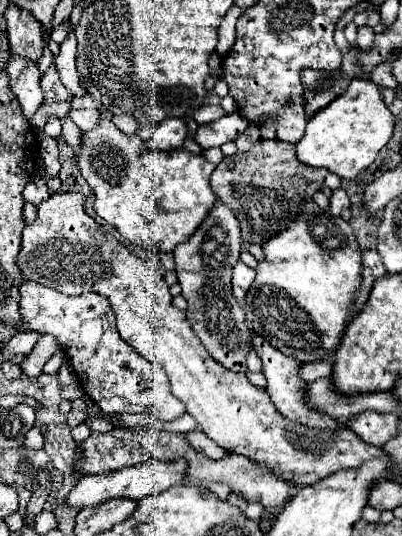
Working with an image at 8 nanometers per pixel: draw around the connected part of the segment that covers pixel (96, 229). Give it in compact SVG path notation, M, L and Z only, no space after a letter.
M53 193L49 195L49 199L41 201L41 205L37 205L37 219L33 223L27 223L23 229L23 243L17 255L17 267L21 269L25 279L47 285L65 295L99 293L107 297L117 317L117 329L121 337L131 347L135 347L141 355L163 365L171 383L171 393L181 403L185 403L187 413L197 421L199 429L209 439L213 439L219 447L223 447L229 453L243 455L255 463L261 463L265 469L269 469L277 477L297 487L313 485L319 479L341 469L357 469L363 461L383 455L381 449L353 435L349 427L339 427L335 431L331 429L321 431L289 421L287 417L277 413L267 391L253 387L243 373L233 373L221 367L201 345L199 337L193 333L193 327L187 321L187 313L171 305L173 297L169 293L169 285L163 279L163 273L151 261L133 255L113 235L105 233L103 227L85 213L83 205L85 205L83 193Z

